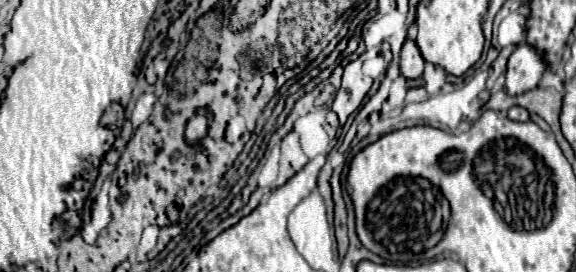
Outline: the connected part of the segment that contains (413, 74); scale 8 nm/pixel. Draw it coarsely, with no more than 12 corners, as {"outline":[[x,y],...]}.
{"outline":[[412,39],[400,55],[400,73],[416,79],[424,71],[424,59]]}

